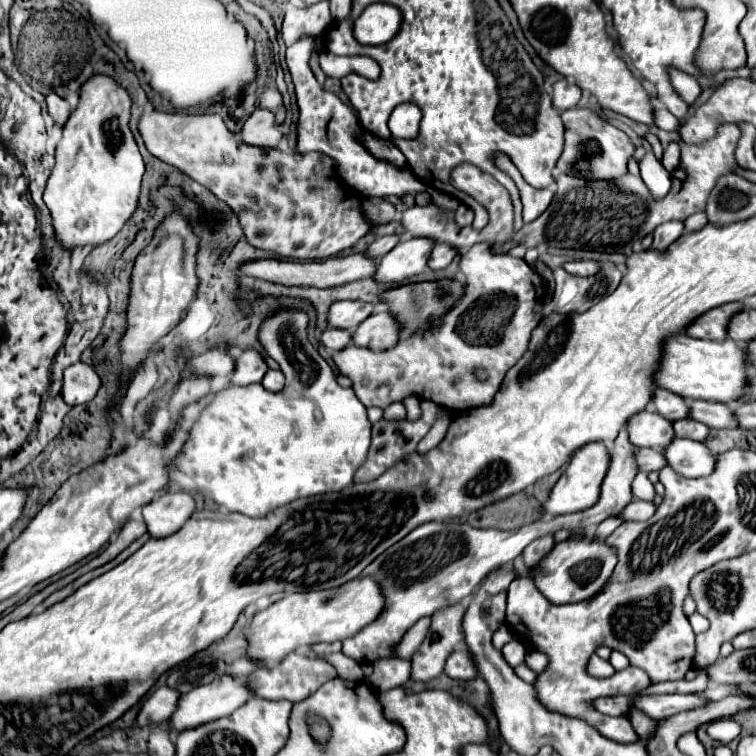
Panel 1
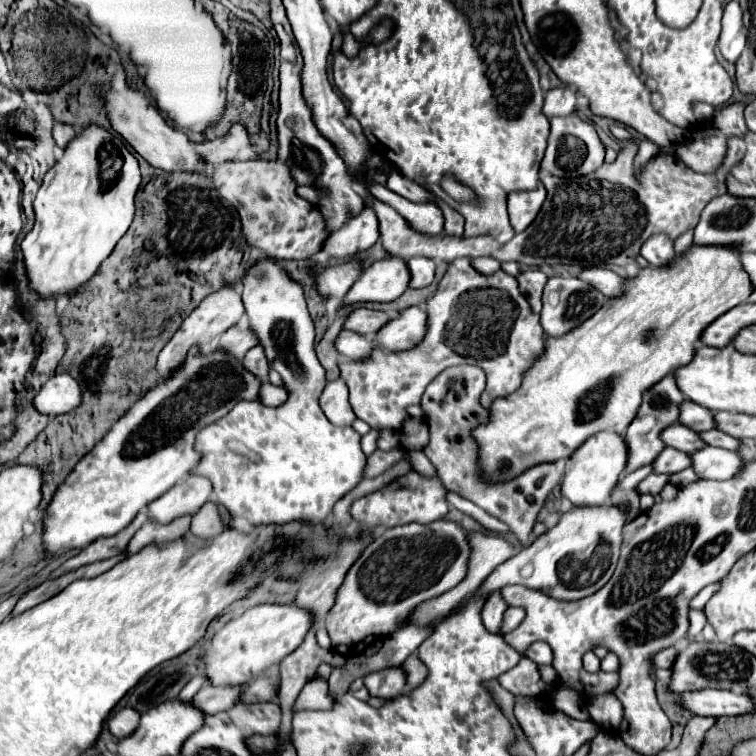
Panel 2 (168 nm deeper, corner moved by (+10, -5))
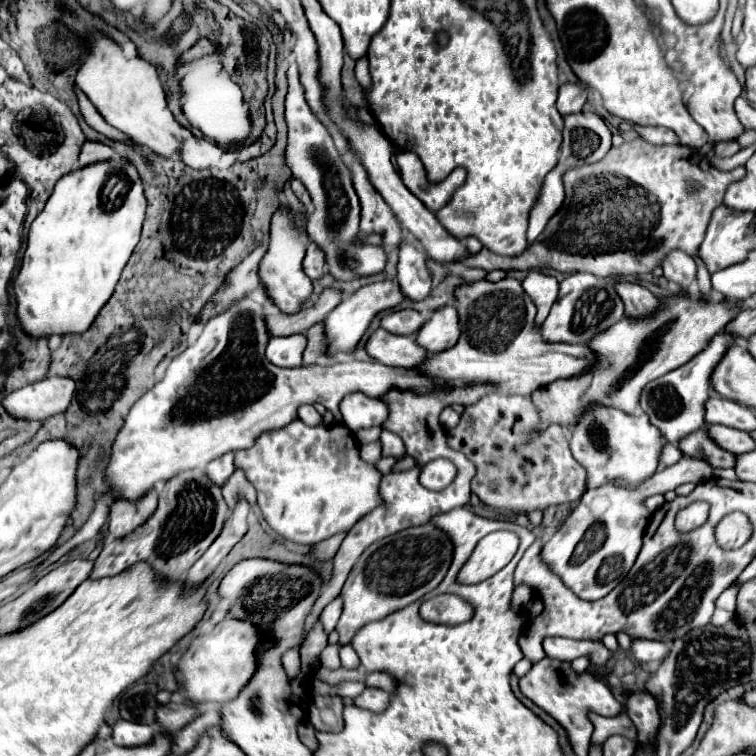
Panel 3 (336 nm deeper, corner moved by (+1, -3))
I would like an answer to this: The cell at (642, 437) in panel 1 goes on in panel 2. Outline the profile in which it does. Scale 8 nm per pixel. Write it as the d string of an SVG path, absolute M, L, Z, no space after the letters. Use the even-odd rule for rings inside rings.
M676 422L674 426L668 426L666 432L662 432L662 440L666 442L666 446L674 446L678 450L686 450L686 452L698 452L706 446L706 442L700 438L700 432Z

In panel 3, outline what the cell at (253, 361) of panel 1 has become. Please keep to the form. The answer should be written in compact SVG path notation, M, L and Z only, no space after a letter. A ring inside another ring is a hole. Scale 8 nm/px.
M293 334L285 338L271 338L265 350L265 356L271 364L279 368L297 368L301 364L301 354L305 350L305 336Z

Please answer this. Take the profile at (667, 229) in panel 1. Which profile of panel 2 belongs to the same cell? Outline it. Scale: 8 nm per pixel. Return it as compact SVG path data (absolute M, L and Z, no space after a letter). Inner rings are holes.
M664 234L652 236L648 242L644 242L640 252L652 266L668 266L670 260L674 260L674 244L670 238L664 238Z

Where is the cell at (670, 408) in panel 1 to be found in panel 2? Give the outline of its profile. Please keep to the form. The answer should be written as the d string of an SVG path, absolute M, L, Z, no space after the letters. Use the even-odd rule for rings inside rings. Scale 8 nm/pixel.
M686 400L682 404L682 414L680 414L680 422L684 426L690 426L692 430L698 430L698 432L706 432L706 430L712 430L716 428L716 422L714 422L714 414L712 410L692 402L692 400Z

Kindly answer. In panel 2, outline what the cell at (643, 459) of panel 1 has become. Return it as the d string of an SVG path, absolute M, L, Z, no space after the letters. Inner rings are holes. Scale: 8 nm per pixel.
M666 448L652 464L654 464L654 472L674 474L674 472L680 472L680 470L692 466L692 458L690 458L690 454L680 452L676 448Z

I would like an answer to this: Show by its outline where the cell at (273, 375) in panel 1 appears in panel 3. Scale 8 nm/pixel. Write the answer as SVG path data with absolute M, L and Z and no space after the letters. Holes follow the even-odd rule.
M301 404L299 406L299 418L307 424L307 426L315 426L315 424L319 424L323 418L321 418L321 414L311 406L311 404Z

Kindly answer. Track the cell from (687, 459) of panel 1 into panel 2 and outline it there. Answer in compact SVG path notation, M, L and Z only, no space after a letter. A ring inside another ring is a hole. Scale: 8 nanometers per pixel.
M708 446L706 450L700 450L700 454L694 454L692 468L706 480L730 480L742 472L744 458L732 450Z

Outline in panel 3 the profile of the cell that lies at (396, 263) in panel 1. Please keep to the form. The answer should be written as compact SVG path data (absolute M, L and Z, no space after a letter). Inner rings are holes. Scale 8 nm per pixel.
M379 280L379 282L373 282L369 286L361 286L359 290L355 290L349 298L345 298L329 316L327 316L327 322L325 322L325 328L327 328L327 336L331 336L331 344L329 344L329 350L327 350L327 356L335 356L339 352L351 352L355 348L355 344L361 340L365 328L369 326L371 318L375 314L379 314L381 310L387 310L387 308L393 308L397 306L399 302L403 302L405 296L399 288L397 282L393 280Z

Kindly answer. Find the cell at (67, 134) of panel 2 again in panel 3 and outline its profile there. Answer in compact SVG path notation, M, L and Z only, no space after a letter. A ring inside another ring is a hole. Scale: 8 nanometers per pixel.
M85 140L83 148L81 148L81 154L79 154L79 164L87 166L87 164L93 164L93 162L111 160L111 158L117 158L117 152L111 146L103 144L103 142Z

